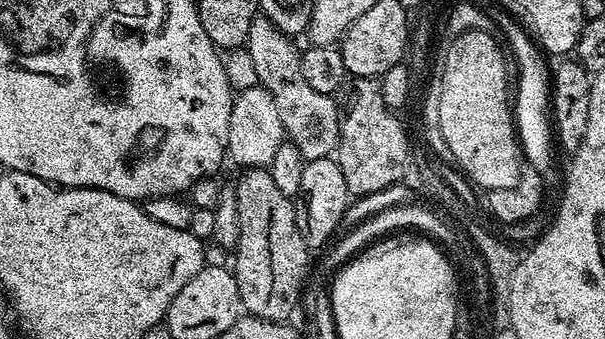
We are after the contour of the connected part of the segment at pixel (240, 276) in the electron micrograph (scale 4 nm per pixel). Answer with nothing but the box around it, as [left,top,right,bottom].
[233,167,309,323]

